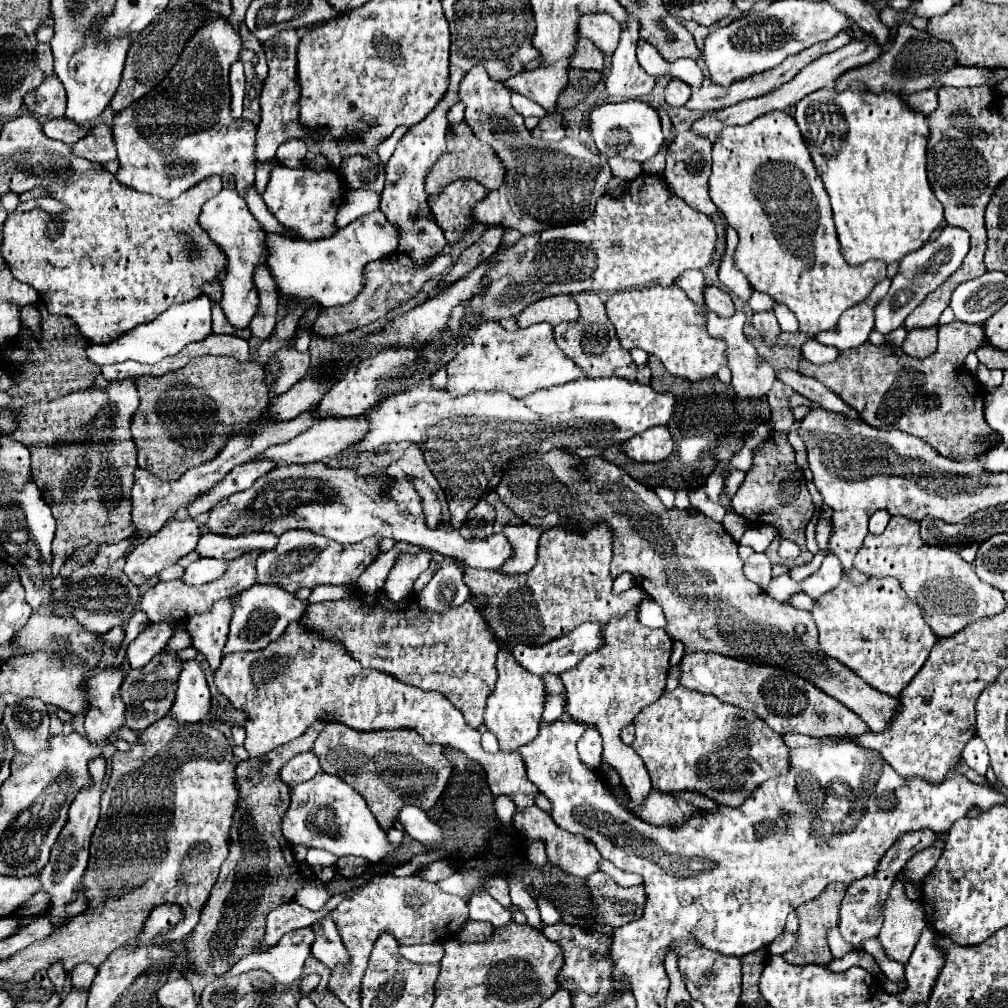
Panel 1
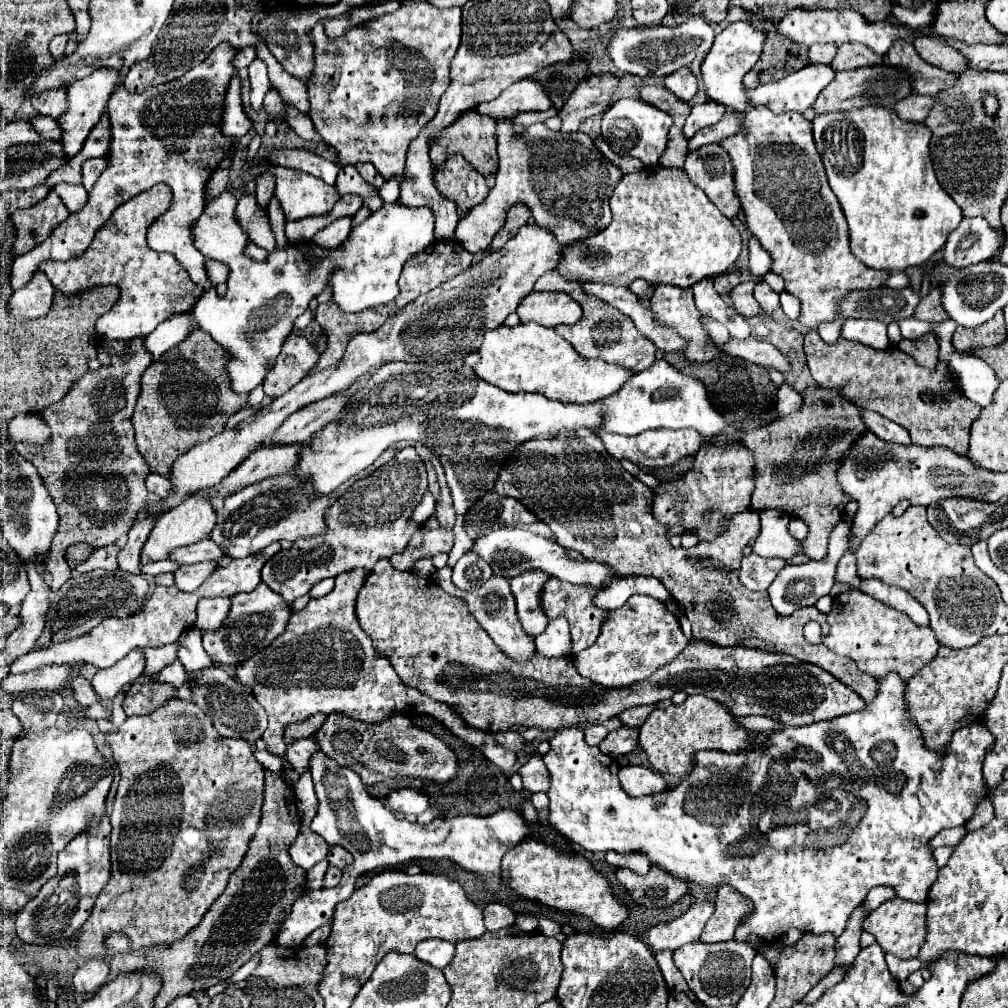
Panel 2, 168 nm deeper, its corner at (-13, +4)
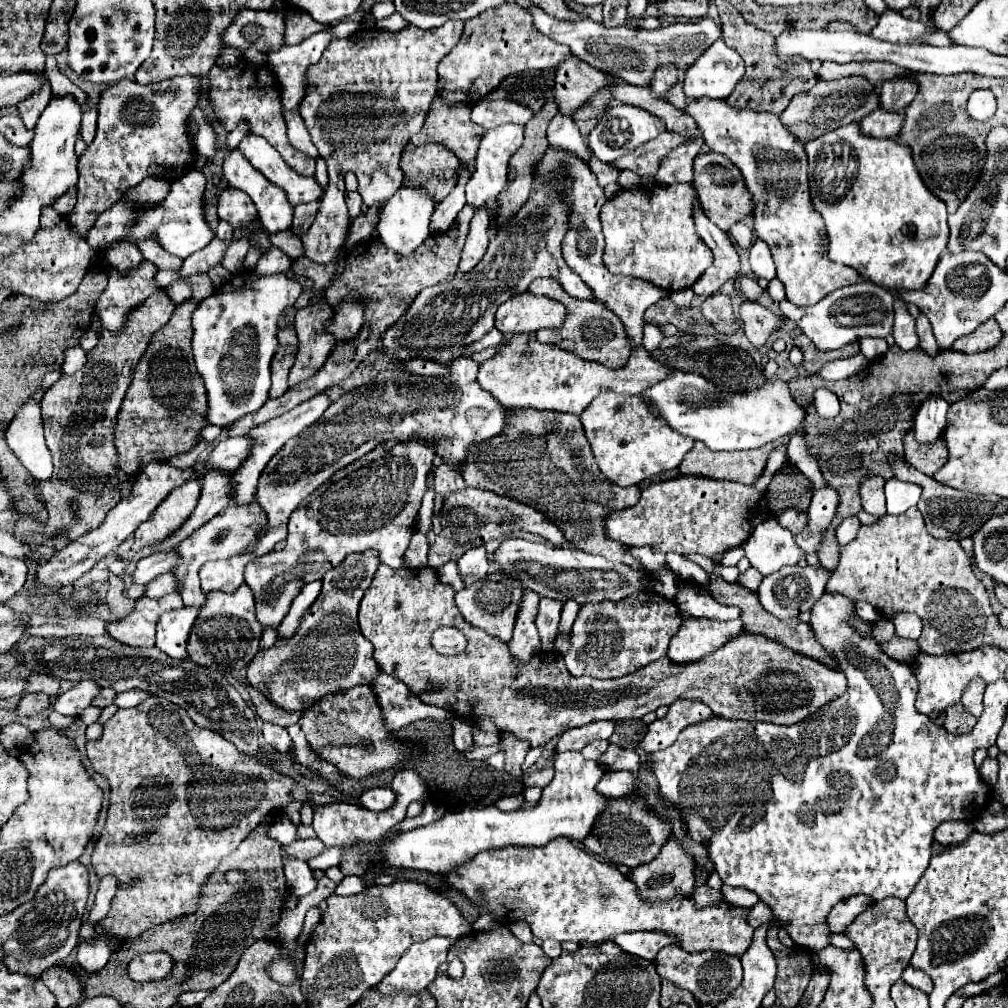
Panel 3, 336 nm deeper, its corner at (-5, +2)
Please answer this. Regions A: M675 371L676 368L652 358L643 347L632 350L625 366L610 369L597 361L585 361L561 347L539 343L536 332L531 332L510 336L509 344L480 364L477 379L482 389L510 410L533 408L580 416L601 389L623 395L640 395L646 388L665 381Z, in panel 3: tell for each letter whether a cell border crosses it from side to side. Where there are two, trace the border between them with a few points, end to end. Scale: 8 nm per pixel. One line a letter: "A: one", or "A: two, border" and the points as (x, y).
A: one

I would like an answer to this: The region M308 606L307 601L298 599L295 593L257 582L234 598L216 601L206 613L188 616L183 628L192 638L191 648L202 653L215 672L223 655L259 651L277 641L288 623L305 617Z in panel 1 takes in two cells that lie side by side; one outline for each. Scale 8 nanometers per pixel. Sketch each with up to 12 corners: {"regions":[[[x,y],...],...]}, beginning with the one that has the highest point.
{"regions":[[[257,582],[232,600],[223,655],[265,649],[307,601]],[[233,598],[184,621],[193,650],[215,672],[229,633]]]}

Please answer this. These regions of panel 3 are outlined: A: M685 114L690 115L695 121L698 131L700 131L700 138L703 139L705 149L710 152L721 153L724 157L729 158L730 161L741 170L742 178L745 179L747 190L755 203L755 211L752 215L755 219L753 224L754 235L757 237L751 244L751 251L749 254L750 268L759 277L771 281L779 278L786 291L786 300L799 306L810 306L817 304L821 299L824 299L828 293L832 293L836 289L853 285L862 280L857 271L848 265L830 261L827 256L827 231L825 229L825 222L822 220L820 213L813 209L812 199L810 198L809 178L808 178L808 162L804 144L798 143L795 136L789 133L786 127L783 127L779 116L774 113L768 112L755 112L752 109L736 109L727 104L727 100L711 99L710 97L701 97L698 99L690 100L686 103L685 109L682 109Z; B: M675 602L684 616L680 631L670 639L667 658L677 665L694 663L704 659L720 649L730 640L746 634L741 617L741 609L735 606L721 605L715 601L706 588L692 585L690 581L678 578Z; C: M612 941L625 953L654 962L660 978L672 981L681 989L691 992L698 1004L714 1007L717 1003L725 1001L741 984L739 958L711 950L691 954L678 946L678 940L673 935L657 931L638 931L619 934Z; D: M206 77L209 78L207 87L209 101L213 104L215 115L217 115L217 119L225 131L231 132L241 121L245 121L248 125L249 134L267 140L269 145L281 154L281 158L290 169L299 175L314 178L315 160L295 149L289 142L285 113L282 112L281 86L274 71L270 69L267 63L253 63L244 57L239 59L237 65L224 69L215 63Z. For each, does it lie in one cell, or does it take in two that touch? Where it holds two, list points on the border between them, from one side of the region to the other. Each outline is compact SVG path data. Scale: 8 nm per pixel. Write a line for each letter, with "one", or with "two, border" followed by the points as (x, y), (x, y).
A: two, border (757, 238), (759, 237), (770, 250), (772, 261), (775, 265), (776, 277)
B: two, border (684, 618), (709, 618), (722, 621), (739, 618)
C: two, border (677, 944), (671, 943), (663, 946), (656, 953), (654, 961)
D: one

